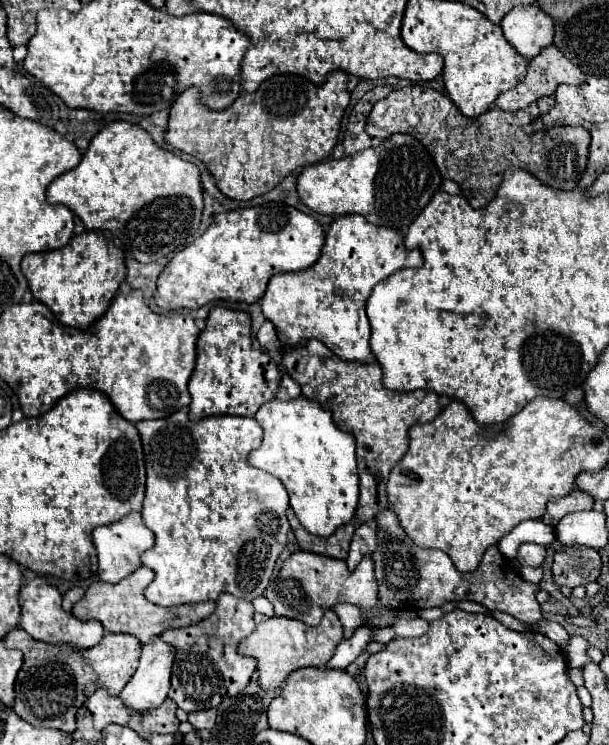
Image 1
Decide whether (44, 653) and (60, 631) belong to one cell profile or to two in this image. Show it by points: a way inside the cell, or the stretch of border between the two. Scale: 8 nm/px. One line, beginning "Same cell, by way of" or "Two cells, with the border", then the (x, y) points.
Two cells, with the border (19, 625), (36, 640), (57, 645), (73, 645), (73, 647), (81, 649), (93, 648), (96, 644), (99, 644), (100, 640), (104, 637), (105, 631)

